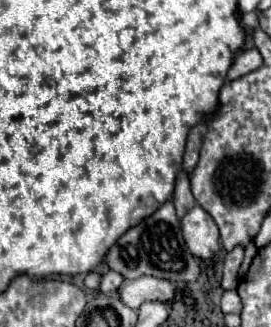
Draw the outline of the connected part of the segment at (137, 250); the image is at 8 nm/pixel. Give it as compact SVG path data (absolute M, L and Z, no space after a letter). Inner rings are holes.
M165 202L155 214L145 218L141 224L129 228L121 238L119 244L113 244L105 254L105 264L109 270L121 274L125 280L135 280L139 276L155 276L165 278L175 284L189 284L199 276L199 264L195 262L193 254L189 254L181 230L179 218L171 202Z

